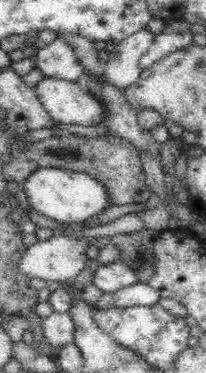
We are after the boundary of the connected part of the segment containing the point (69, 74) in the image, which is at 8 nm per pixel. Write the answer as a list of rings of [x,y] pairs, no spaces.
[[[60,37],[39,47],[33,58],[36,68],[42,71],[45,77],[77,82],[84,74],[83,65],[74,48]]]

